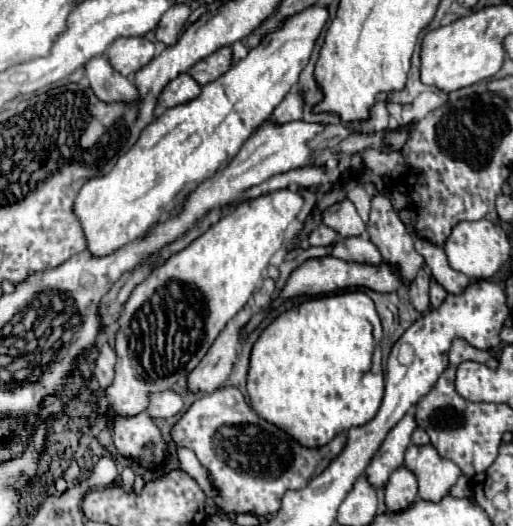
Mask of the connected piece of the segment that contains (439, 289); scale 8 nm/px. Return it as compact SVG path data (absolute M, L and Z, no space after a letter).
M435 280L431 282L431 290L429 290L429 296L431 296L431 308L439 308L439 304L445 300L447 292L443 290L443 286L439 286Z

